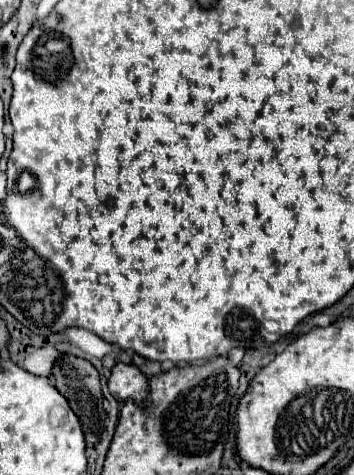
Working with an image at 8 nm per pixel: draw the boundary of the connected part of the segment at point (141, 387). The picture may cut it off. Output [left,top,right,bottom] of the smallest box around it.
[109,364,147,402]

